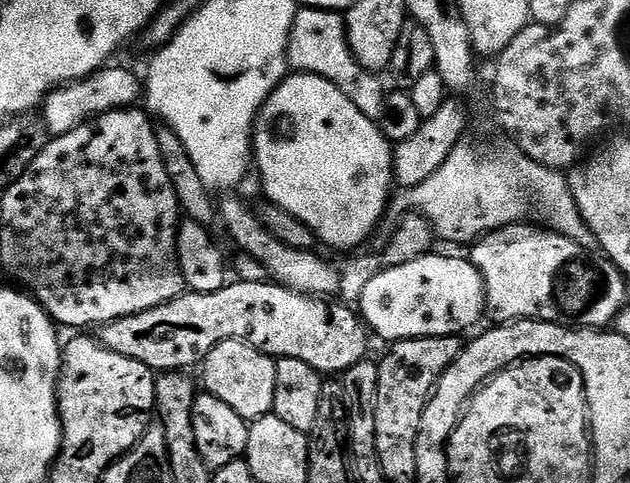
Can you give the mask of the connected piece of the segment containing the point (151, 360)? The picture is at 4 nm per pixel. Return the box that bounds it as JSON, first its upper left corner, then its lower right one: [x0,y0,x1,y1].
[97,279,369,374]

